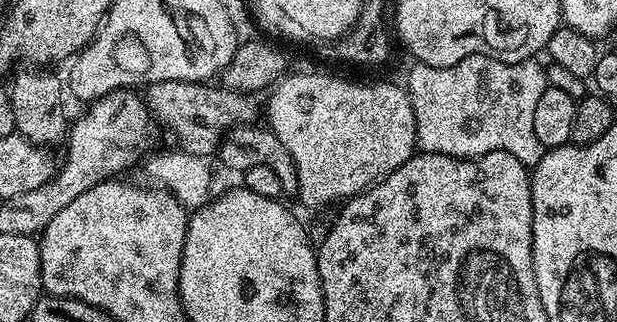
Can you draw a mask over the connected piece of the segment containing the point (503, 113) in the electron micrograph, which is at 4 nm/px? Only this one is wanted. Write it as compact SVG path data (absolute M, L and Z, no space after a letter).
M472 55L455 65L432 67L417 63L409 71L407 90L415 113L417 146L424 153L450 155L456 159L476 159L492 151L511 153L523 166L532 169L541 160L543 148L535 137L535 104L543 97L547 71L537 61L504 63L486 55Z

